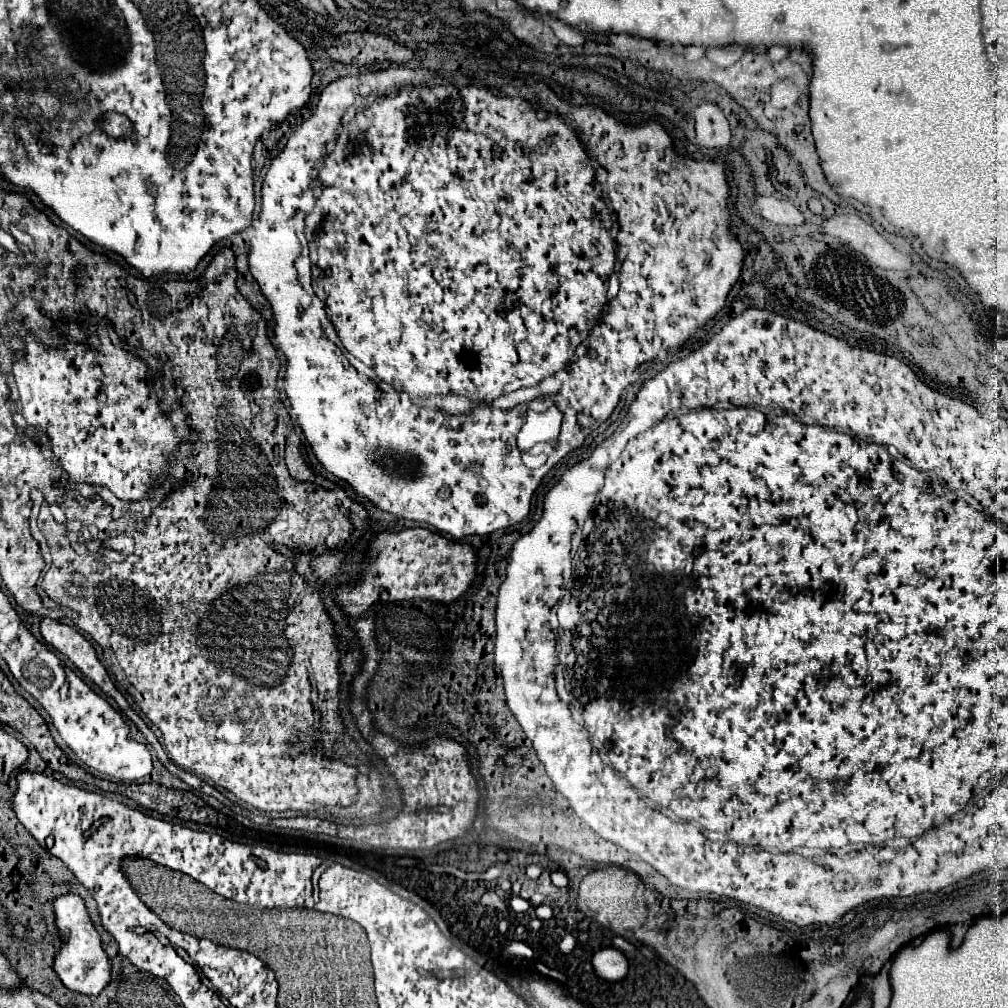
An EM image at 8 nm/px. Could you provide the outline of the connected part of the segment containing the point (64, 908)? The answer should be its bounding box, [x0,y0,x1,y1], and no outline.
[53,893,111,995]

